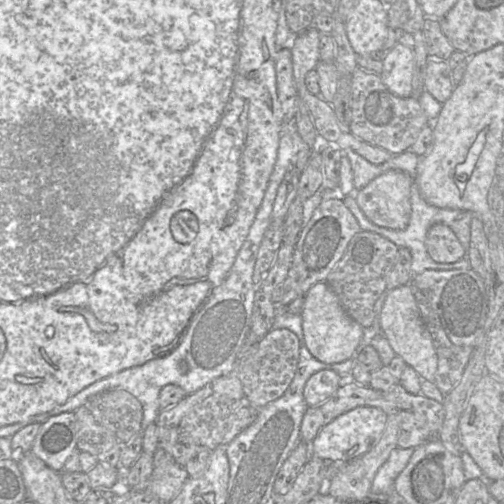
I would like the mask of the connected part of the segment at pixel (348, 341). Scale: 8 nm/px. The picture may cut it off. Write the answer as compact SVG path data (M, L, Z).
M318 282L308 290L300 315L306 347L317 360L334 364L353 356L361 342L364 328L345 312L338 297L326 282Z

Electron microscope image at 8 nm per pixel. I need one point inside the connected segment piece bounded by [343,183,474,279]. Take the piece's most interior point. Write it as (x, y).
(423, 216)

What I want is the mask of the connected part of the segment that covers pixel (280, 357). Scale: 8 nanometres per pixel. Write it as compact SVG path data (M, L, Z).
M272 329L257 344L242 348L236 372L242 383L245 401L260 408L280 398L289 387L297 370L299 361L299 340L291 330Z

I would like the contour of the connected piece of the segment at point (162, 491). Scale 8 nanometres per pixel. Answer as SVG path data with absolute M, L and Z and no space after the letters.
M172 461L167 465L153 468L145 491L153 494L164 503L169 503L178 495L188 478L189 475L185 468Z

